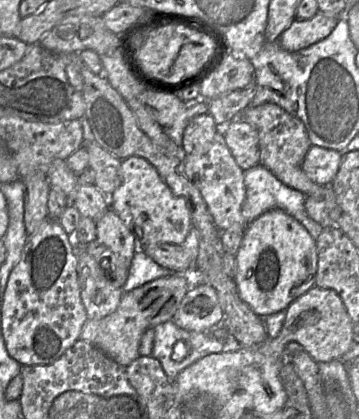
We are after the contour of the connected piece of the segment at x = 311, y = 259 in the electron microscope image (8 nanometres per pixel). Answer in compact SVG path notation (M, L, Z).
M271 209L248 222L236 253L237 273L234 281L240 298L260 317L285 310L299 296L315 286L318 269L316 240L294 217L282 209Z

